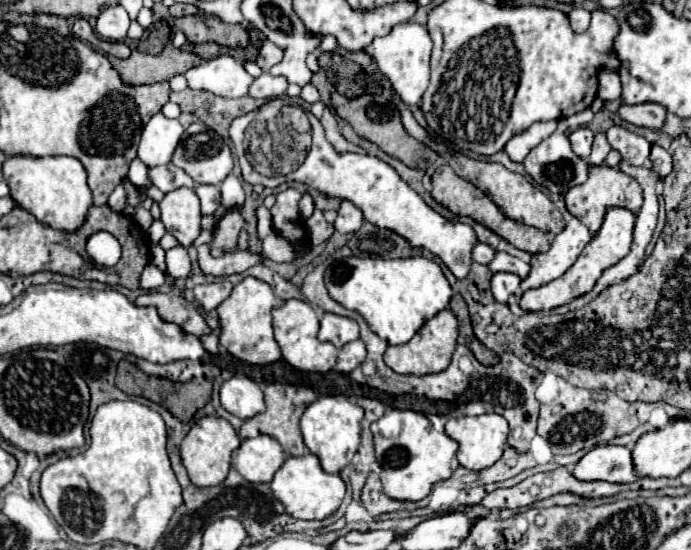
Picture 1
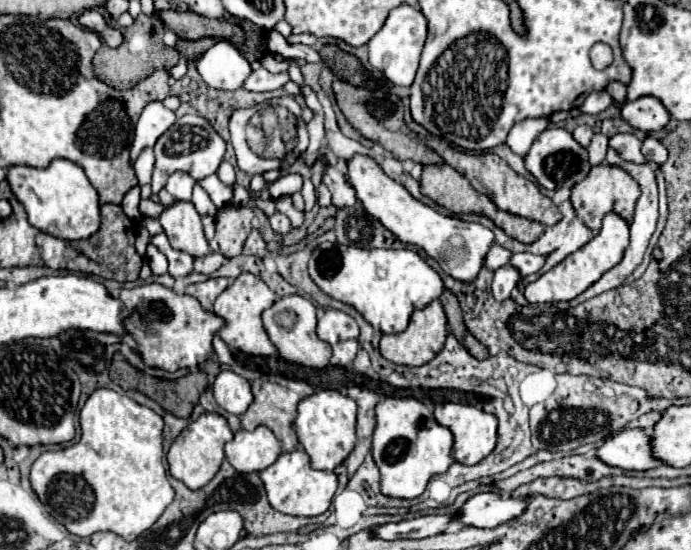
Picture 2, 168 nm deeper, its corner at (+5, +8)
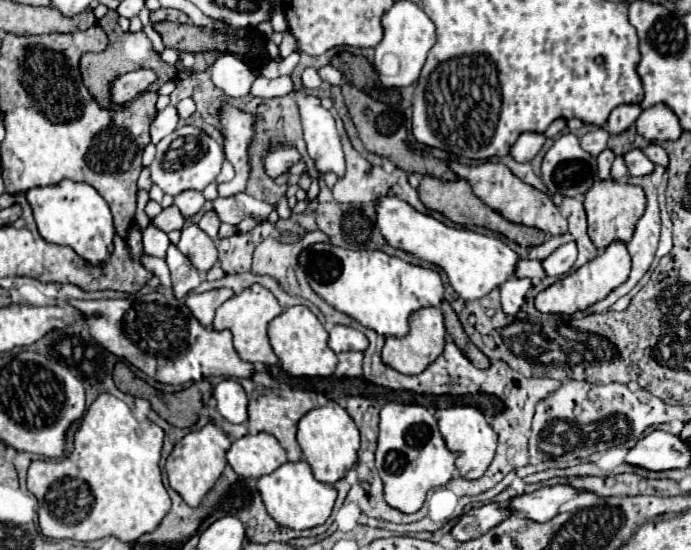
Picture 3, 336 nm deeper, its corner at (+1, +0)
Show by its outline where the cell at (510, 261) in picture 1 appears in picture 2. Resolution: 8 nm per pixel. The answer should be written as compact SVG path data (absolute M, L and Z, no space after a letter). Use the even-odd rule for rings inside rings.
M516 253L512 255L512 267L516 267L524 277L538 273L544 265L544 257L542 255L534 255L534 253Z

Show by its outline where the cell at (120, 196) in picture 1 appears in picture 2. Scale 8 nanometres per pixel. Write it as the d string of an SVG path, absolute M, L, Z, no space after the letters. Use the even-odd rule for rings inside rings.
M154 101L150 105L146 105L146 109L142 111L138 125L136 125L136 139L130 151L132 161L136 161L138 153L144 147L154 147L154 143L158 141L158 137L176 121L174 113L170 109L166 109L160 101Z

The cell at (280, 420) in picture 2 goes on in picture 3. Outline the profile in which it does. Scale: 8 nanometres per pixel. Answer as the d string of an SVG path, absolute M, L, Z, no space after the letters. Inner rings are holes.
M258 391L252 393L250 397L250 407L248 407L248 433L258 435L262 431L274 435L280 445L288 453L288 461L300 461L302 451L296 443L296 425L306 415L310 409L318 407L318 399L314 391L292 391L292 397L282 397L282 395L262 395Z

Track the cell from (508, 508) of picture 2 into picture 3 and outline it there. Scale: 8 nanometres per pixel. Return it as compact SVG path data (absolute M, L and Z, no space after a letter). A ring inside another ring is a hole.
M556 485L556 487L542 487L534 493L524 493L524 495L518 495L518 497L512 497L504 507L514 511L514 513L520 513L524 515L526 519L530 521L536 521L536 523L544 523L544 521L550 521L558 507L576 497L580 491L576 491L574 487L568 487L568 485Z

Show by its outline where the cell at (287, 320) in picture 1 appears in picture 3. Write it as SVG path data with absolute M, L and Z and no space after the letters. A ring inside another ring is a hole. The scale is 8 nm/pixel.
M296 305L282 311L278 317L270 321L268 337L286 373L294 377L330 377L334 373L338 359L336 359L336 353L326 345L328 331L308 307Z

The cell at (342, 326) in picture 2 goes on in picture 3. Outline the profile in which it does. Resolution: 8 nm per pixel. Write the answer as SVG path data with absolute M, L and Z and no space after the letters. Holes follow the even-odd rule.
M334 325L330 329L330 339L328 347L334 353L344 353L344 351L364 351L368 345L368 339L364 333L346 327L346 325Z

